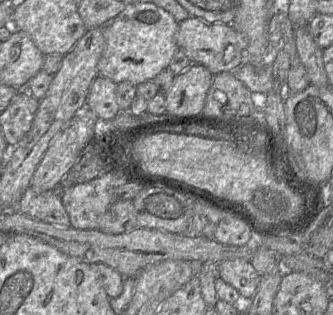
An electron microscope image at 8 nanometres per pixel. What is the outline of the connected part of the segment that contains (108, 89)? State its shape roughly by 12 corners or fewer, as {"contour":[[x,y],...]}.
{"contour":[[97,76],[86,108],[101,120],[121,113],[117,84]]}

